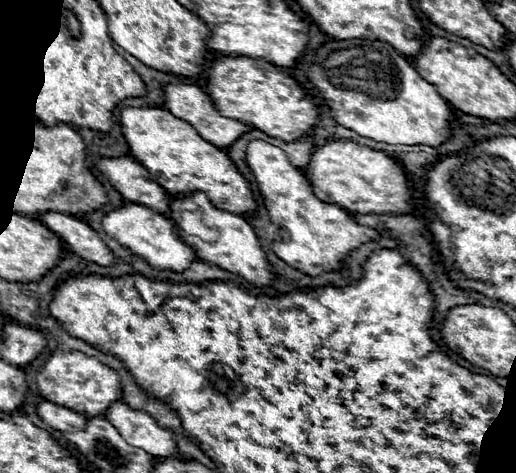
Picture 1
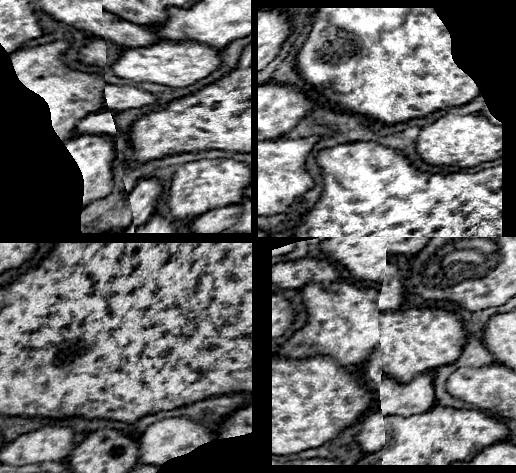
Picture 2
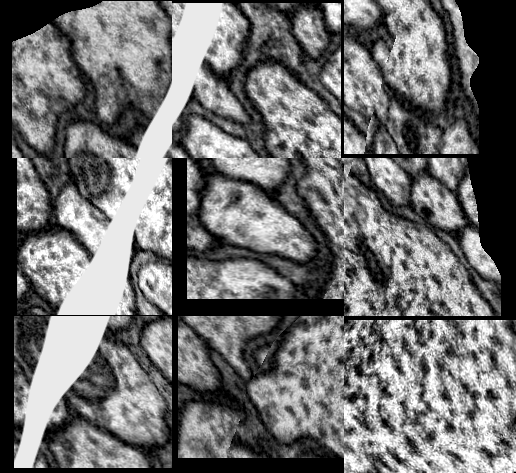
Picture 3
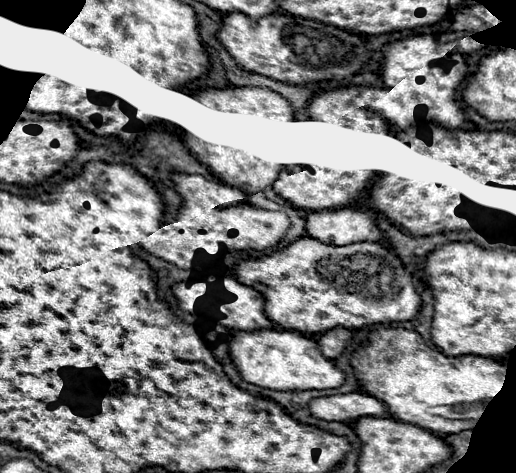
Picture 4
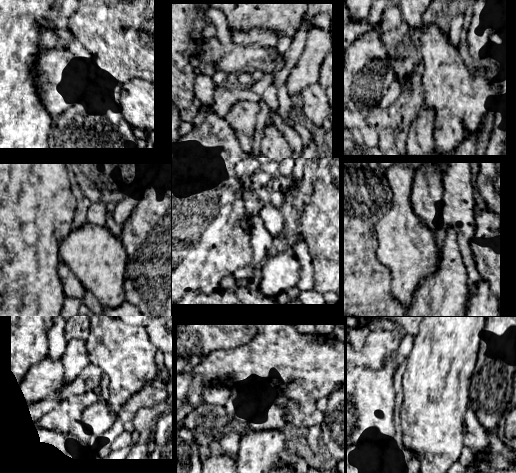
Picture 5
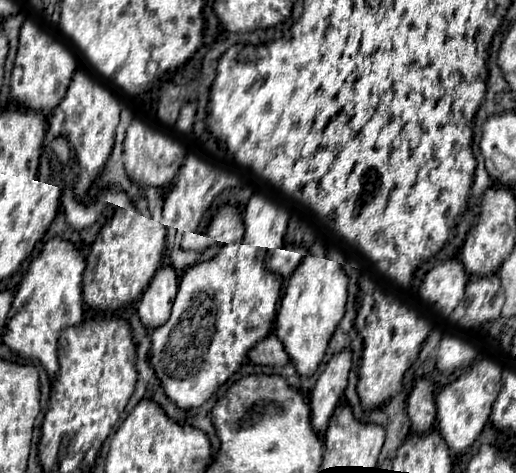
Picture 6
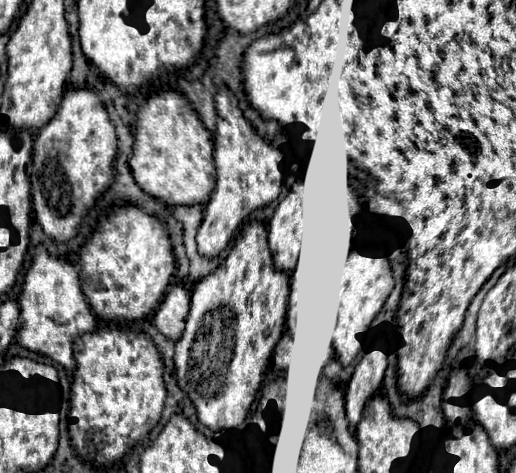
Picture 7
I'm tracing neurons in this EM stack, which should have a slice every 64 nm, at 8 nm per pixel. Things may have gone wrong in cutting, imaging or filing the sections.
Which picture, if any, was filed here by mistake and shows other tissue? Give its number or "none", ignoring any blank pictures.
5

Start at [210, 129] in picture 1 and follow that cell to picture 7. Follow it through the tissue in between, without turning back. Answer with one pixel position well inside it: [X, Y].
[170, 321]

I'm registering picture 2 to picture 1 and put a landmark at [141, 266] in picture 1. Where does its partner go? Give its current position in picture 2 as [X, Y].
[174, 88]

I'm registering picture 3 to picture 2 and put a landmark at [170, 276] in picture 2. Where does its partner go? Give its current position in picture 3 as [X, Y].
[396, 374]

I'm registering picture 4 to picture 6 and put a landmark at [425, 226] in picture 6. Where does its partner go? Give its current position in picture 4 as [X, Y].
[118, 449]

